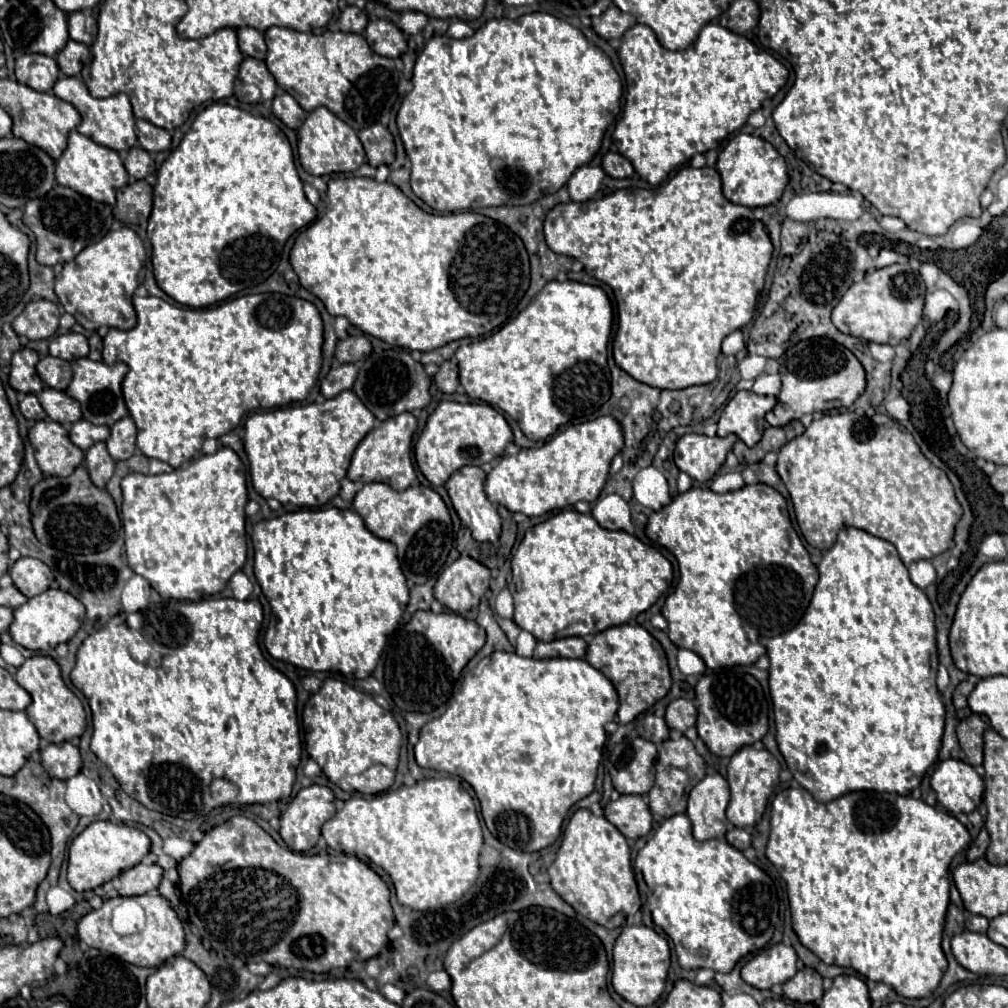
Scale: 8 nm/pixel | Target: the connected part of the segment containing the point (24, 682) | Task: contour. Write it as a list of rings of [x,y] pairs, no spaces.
[[[29,657],[15,673],[15,681],[31,695],[31,705],[25,709],[29,721],[35,725],[41,739],[49,743],[63,743],[79,737],[85,731],[85,711],[77,695],[63,683],[59,665],[51,657]]]

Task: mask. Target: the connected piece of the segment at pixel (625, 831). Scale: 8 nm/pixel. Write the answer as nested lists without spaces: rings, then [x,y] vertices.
[[[621,795],[605,807],[605,819],[613,823],[623,837],[639,839],[651,831],[653,817],[641,795]]]

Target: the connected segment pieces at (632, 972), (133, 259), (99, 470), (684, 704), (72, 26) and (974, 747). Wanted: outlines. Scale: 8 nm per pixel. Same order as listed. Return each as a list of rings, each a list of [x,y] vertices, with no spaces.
[[[645,925],[625,927],[613,947],[611,983],[615,993],[619,993],[625,1001],[633,1003],[635,1007],[653,1005],[665,989],[669,963],[671,963],[671,957],[669,957],[669,945],[665,937],[657,935],[655,929],[649,929]]]
[[[121,227],[117,231],[109,231],[101,241],[85,247],[85,251],[81,251],[73,261],[65,263],[61,275],[55,281],[55,293],[63,309],[89,331],[95,331],[99,327],[131,329],[137,323],[131,297],[143,283],[143,275],[143,241],[133,229]]]
[[[95,443],[87,453],[85,453],[85,467],[89,471],[91,481],[105,489],[105,483],[111,479],[113,469],[115,469],[115,461],[111,459],[111,455],[107,453],[105,443]]]
[[[675,699],[667,705],[667,713],[665,713],[665,721],[671,729],[677,731],[685,731],[687,727],[693,727],[697,721],[697,709],[689,699]]]
[[[83,11],[69,13],[69,37],[73,41],[91,45],[95,39],[95,21],[93,17],[85,15]]]
[[[971,715],[957,725],[957,739],[967,755],[967,763],[977,767],[983,763],[983,733],[989,727],[985,715]]]

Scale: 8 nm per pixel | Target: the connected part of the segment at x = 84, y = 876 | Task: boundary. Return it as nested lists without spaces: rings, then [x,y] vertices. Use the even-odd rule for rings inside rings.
[[[93,821],[73,839],[69,847],[67,881],[75,891],[91,891],[101,887],[105,881],[111,881],[119,873],[137,865],[149,853],[149,847],[149,837],[135,827],[127,827],[123,823],[117,825],[113,821]]]

